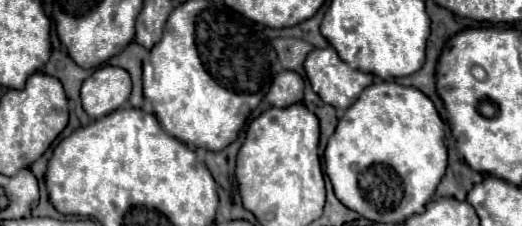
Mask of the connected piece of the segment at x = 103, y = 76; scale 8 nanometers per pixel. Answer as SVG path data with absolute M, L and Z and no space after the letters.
M100 66L82 84L82 106L90 118L106 116L122 108L130 96L130 74L120 66Z

